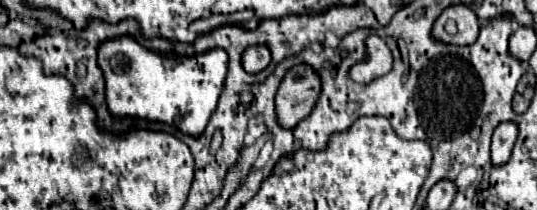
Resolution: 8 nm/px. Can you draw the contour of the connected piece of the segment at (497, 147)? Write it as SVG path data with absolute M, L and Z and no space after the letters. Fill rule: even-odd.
M505 121L505 123L497 125L497 129L493 133L493 143L491 143L493 165L503 165L509 161L517 135L519 135L519 127L513 121Z

